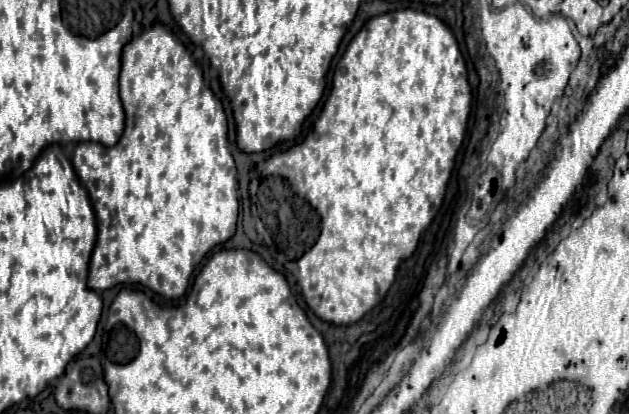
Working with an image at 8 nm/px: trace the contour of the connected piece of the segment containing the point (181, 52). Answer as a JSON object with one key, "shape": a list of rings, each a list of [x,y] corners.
{"shape":[[[162,23],[132,37],[122,49],[120,99],[126,111],[126,127],[120,141],[104,153],[100,143],[78,143],[74,169],[86,187],[96,215],[96,245],[88,267],[88,287],[96,291],[118,283],[140,283],[168,299],[182,297],[192,271],[220,243],[236,231],[238,195],[236,165],[228,149],[226,113],[204,85],[202,69],[196,65],[182,41]]]}

